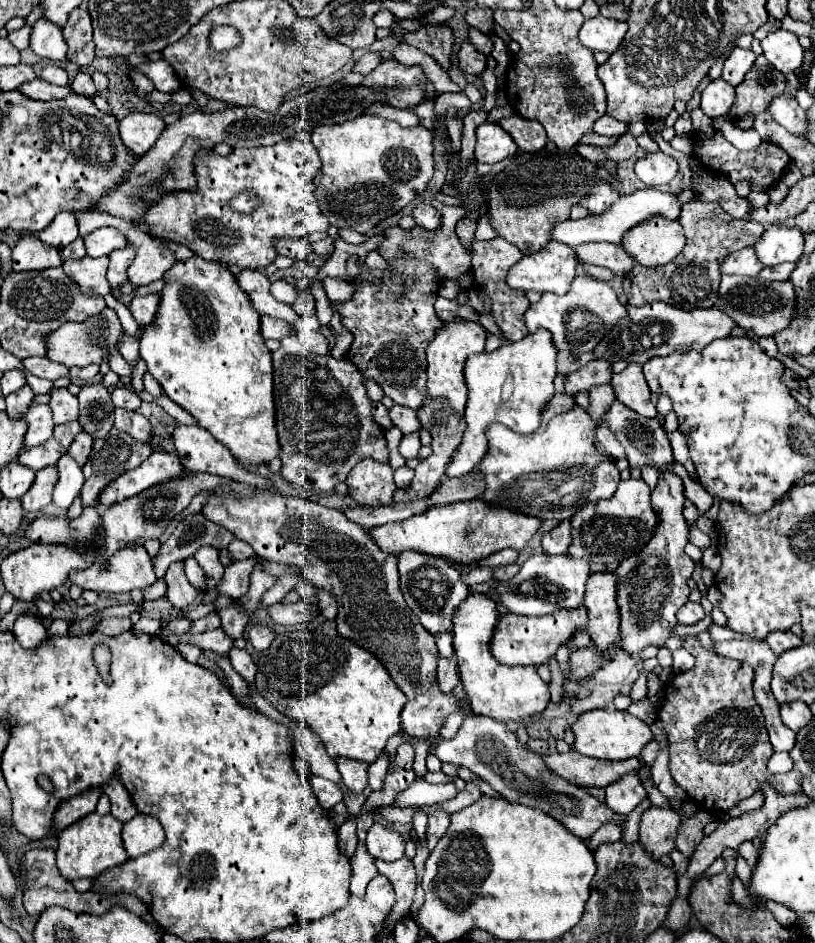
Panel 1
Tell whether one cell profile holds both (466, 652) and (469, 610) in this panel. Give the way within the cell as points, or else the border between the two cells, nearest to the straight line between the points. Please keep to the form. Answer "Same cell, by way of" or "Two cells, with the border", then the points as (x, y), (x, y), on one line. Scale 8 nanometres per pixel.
Same cell, by way of (469, 639)

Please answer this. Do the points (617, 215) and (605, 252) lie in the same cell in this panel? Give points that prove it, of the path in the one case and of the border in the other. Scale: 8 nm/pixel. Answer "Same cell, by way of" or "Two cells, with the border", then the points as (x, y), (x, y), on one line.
Two cells, with the border (574, 248), (579, 247), (579, 245), (584, 245), (585, 243), (592, 242), (609, 242), (614, 243), (615, 245), (622, 245)

